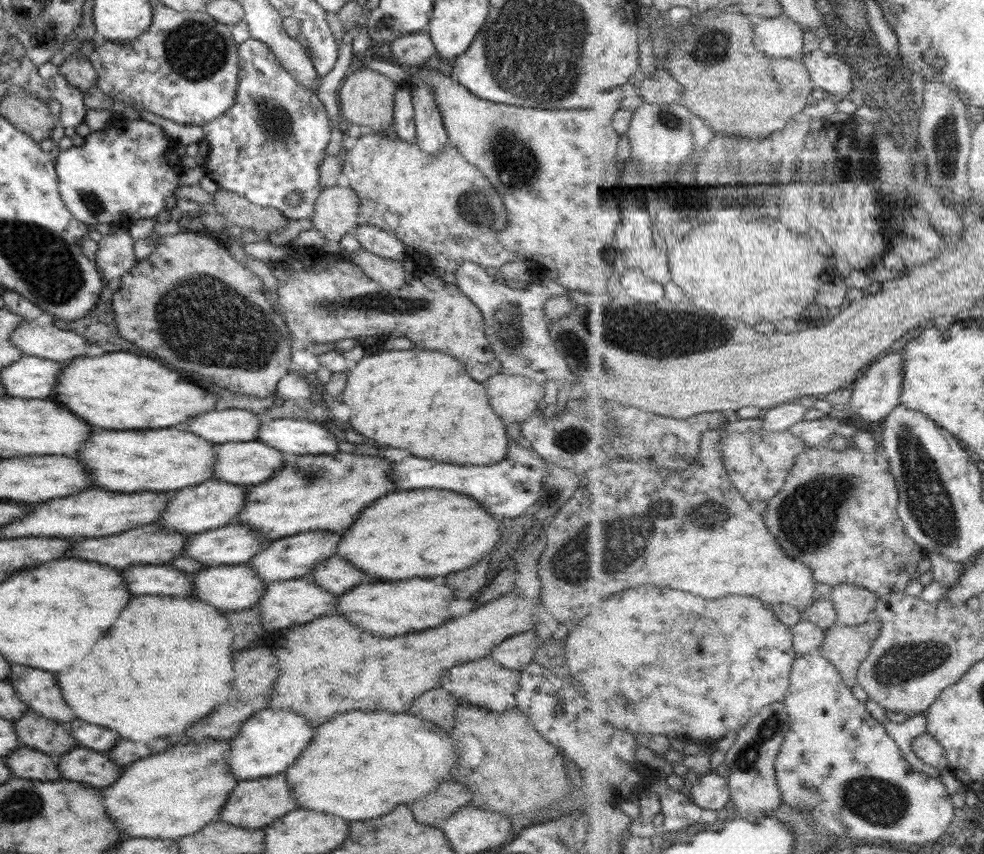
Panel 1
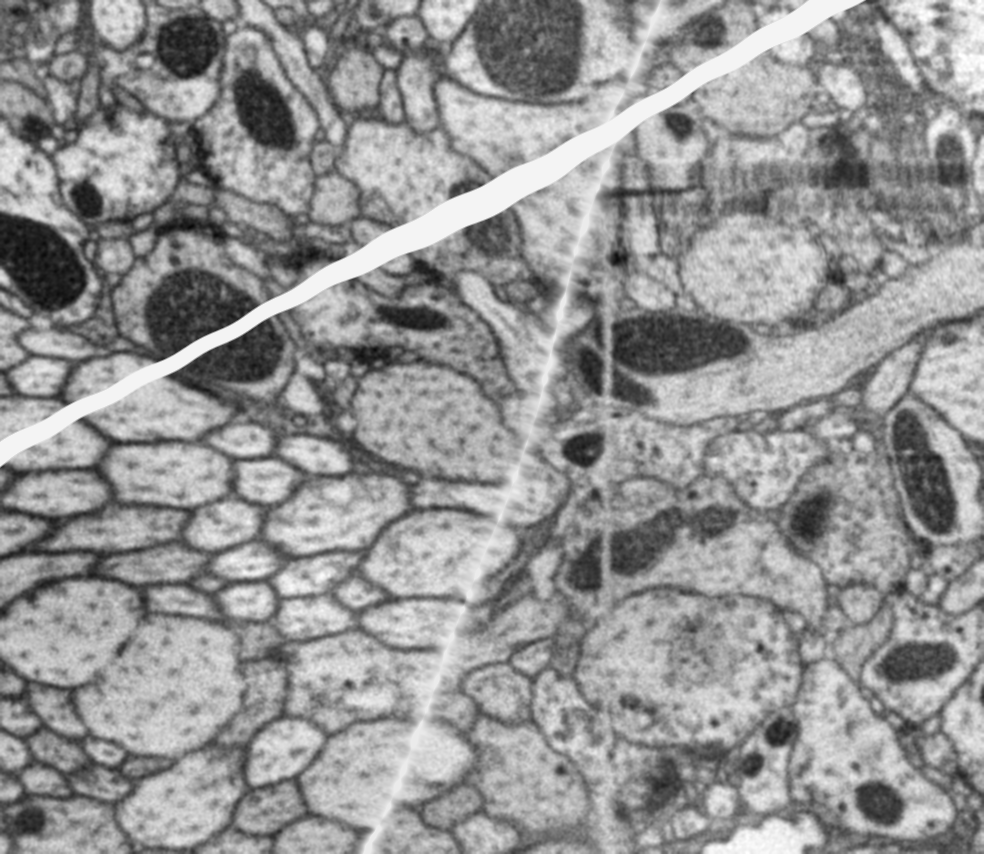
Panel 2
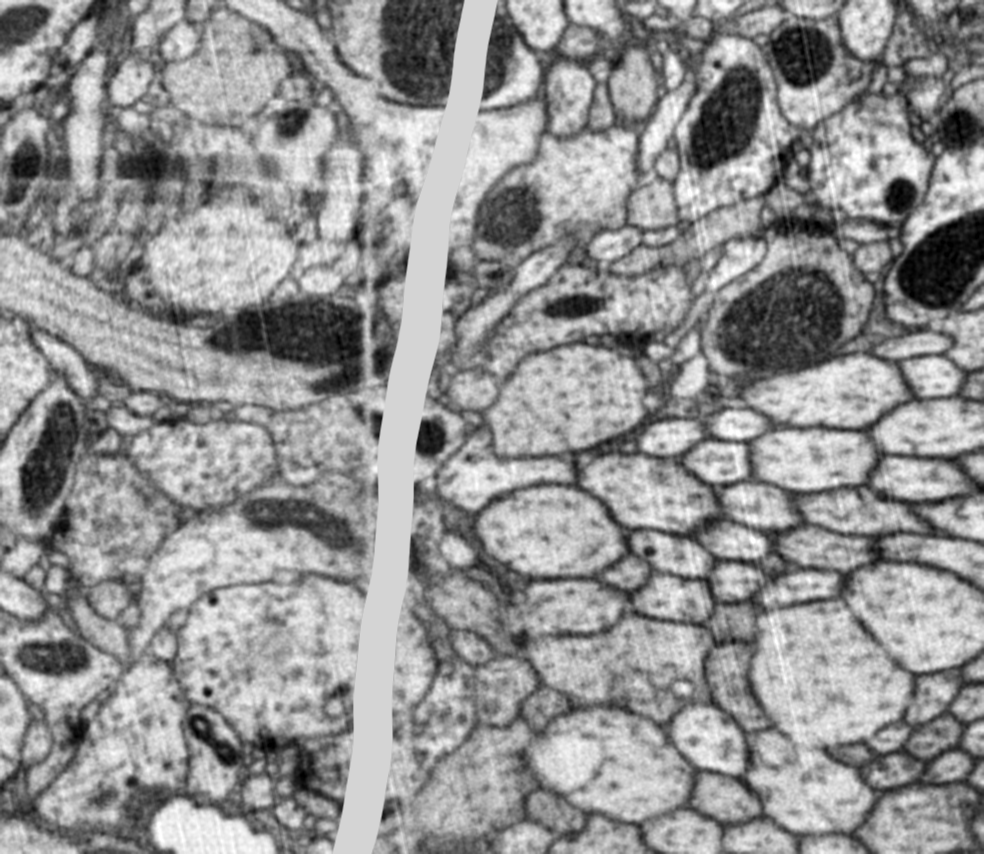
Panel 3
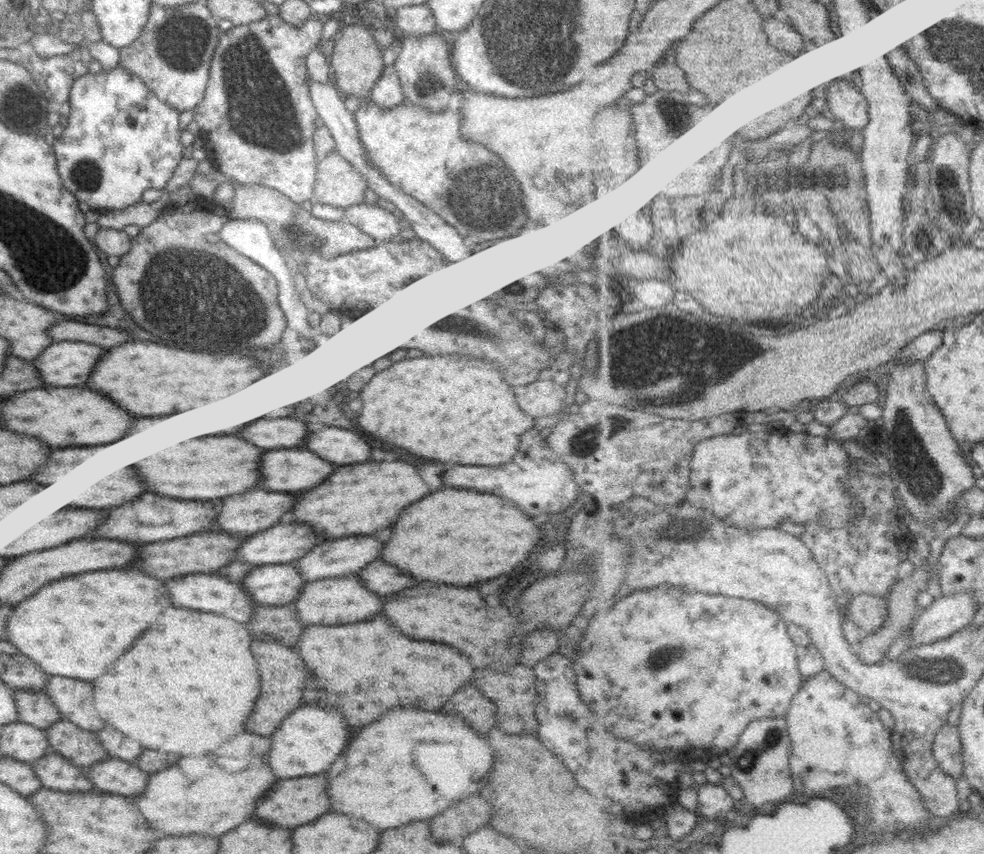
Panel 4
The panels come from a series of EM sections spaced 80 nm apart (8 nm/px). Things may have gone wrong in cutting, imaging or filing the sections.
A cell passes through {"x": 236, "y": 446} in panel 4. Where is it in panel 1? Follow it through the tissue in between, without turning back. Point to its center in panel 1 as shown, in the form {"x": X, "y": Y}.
{"x": 124, "y": 461}

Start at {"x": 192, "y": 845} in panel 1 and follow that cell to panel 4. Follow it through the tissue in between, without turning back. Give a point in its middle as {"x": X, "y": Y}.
{"x": 240, "y": 851}

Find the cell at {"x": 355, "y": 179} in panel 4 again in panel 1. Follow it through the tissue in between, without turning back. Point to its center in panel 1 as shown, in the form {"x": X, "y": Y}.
{"x": 337, "y": 211}

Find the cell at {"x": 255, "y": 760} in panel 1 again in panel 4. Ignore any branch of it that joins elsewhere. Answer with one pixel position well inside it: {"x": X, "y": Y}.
{"x": 310, "y": 739}

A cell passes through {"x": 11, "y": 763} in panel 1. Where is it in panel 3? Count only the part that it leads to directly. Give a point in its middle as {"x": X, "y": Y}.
{"x": 955, "y": 766}

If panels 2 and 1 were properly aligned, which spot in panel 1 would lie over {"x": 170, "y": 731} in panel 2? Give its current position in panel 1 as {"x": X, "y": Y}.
{"x": 167, "y": 717}

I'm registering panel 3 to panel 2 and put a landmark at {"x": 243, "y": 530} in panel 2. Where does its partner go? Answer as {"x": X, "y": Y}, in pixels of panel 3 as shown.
{"x": 753, "y": 511}

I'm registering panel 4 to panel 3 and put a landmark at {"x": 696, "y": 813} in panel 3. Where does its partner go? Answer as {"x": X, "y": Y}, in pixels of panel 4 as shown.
{"x": 313, "y": 821}

